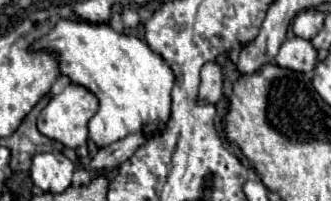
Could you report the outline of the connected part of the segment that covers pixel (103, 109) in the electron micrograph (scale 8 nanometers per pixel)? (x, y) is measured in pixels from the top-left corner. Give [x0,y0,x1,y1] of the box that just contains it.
[33,19,175,149]

